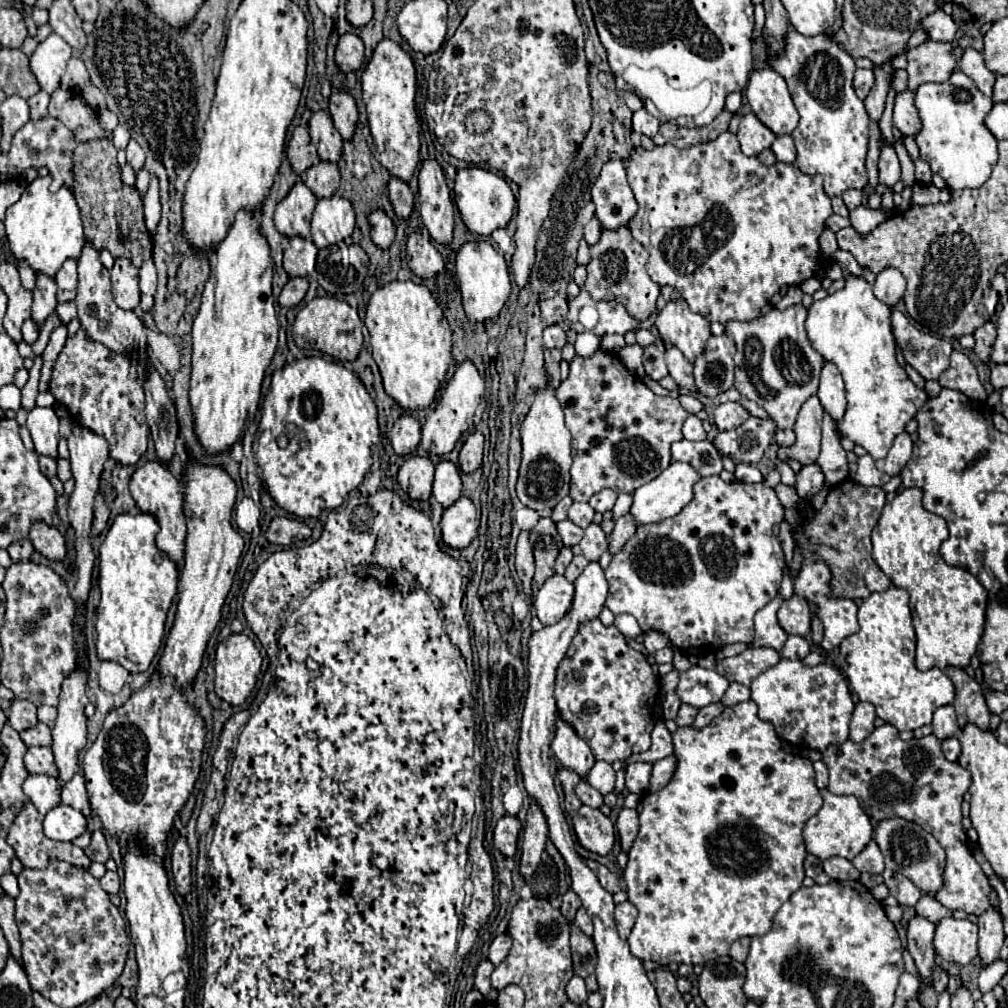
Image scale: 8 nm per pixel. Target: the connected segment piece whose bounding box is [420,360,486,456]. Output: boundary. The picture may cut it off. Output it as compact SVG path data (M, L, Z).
M462 362L452 380L448 382L448 386L442 392L442 398L436 406L436 410L426 418L424 426L422 426L422 440L420 440L420 448L424 448L428 454L436 454L436 456L444 456L450 454L456 446L456 442L460 440L460 436L466 430L472 430L480 420L482 414L486 410L486 400L484 400L484 392L486 392L486 384L480 378L476 366L472 362Z

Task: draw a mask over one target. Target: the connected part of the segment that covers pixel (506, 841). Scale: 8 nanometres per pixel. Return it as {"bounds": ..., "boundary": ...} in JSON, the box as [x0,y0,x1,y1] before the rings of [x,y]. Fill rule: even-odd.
{"bounds":[494,816,520,856],"boundary":[[[504,816],[498,820],[494,828],[494,848],[500,850],[504,856],[514,856],[516,854],[516,842],[520,834],[520,820],[514,816]]]}

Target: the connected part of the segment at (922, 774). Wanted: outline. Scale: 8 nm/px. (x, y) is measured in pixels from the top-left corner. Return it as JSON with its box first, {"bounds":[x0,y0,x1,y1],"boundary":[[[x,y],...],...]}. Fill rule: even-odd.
{"bounds":[822,724,990,916],"boundary":[[[882,724],[862,742],[846,740],[842,744],[828,746],[822,762],[830,770],[828,790],[832,794],[856,796],[864,812],[876,822],[884,818],[904,818],[916,822],[944,846],[944,888],[936,894],[940,904],[950,910],[964,910],[966,914],[976,916],[990,908],[990,884],[968,848],[968,836],[962,828],[960,814],[960,804],[972,776],[958,762],[944,758],[940,740],[934,734],[904,742],[898,738],[898,730],[892,724]]]}

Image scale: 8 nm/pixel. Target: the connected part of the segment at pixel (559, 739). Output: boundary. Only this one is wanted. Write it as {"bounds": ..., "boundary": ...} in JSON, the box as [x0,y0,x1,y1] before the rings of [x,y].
{"bounds":[552,718,596,778],"boundary":[[[558,718],[556,738],[552,742],[552,754],[556,756],[562,768],[572,770],[582,778],[588,776],[588,772],[596,762],[596,758],[590,752],[590,746],[568,724],[562,724],[560,718]]]}

